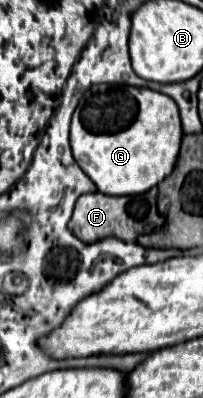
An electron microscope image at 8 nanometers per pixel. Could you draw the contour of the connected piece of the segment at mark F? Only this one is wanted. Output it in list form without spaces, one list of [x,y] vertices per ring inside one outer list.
[[[152,188],[150,192],[142,196],[118,196],[118,198],[106,196],[102,192],[82,194],[76,202],[68,228],[82,242],[96,242],[108,236],[114,236],[126,242],[136,242],[140,234],[146,234],[146,232],[152,232],[164,226],[164,218],[160,216],[156,208],[156,194],[158,194],[156,188]]]

